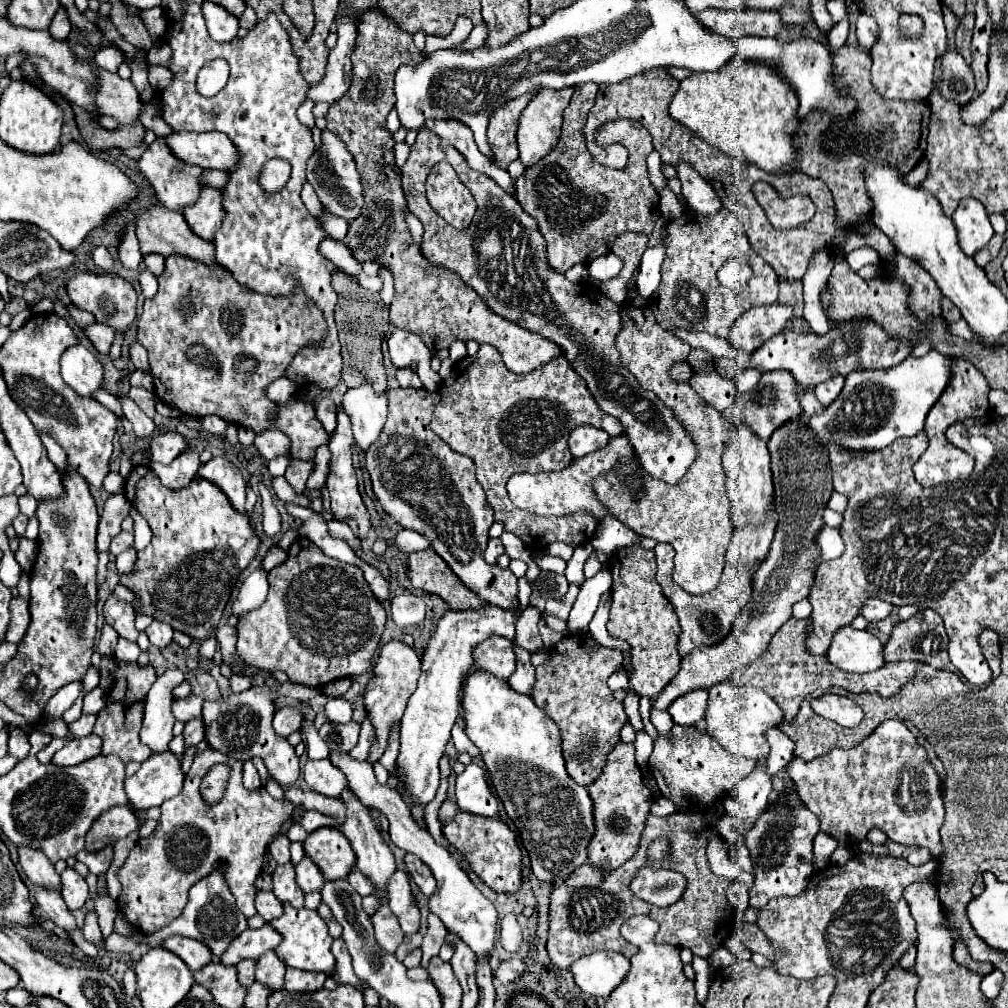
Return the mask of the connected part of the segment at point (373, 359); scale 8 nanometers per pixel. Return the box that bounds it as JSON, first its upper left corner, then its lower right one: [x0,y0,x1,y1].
[333,270,389,390]

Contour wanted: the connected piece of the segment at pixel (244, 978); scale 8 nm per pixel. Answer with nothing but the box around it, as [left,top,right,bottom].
[237,958,255,986]

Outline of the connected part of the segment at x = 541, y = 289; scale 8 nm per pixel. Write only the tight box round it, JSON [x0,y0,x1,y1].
[401,128,697,484]

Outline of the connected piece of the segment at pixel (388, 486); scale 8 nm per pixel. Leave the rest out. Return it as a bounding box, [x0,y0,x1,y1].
[365,388,517,608]

